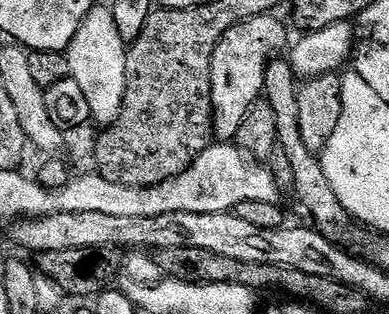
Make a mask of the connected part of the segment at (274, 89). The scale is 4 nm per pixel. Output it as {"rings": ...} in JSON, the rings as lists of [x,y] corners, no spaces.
{"rings":[[[272,59],[267,63],[263,96],[266,97],[269,107],[273,107],[274,113],[277,114],[277,139],[279,145],[285,149],[293,167],[295,184],[293,196],[303,204],[304,211],[311,216],[310,224],[318,229],[321,235],[329,238],[334,245],[354,246],[354,241],[362,239],[364,230],[360,228],[355,218],[349,215],[349,211],[341,207],[341,199],[337,199],[333,187],[329,187],[329,179],[325,176],[320,154],[305,147],[305,138],[301,135],[301,110],[297,104],[301,83],[290,60],[278,60]]]}

